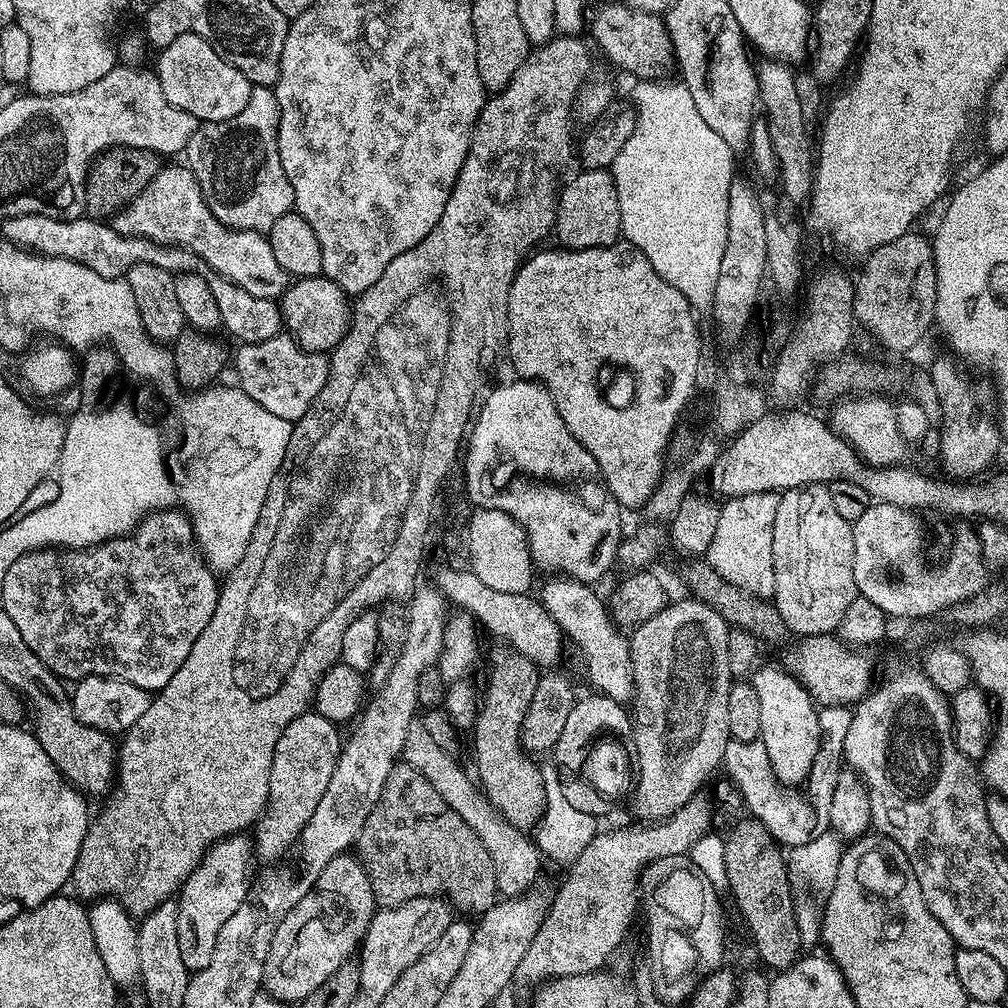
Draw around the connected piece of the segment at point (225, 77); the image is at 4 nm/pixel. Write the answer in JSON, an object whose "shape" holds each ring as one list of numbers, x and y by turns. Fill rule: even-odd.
{"shape":[[187,32,174,38,174,42,170,42,159,56,160,65,155,65,154,71,160,77,166,102,190,114,197,122,222,122,226,118,234,118,234,114,239,114,246,107,246,102,250,102,252,83,198,34]]}

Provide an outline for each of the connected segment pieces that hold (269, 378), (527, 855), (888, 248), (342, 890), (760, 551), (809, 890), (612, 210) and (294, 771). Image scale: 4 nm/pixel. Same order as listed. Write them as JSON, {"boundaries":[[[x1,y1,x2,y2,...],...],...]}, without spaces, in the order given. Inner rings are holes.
{"boundaries":[[[281,334,266,338,266,342,240,344,237,349,234,368,236,364,239,388,250,394,258,406,270,410,270,414,278,414,278,418,300,420,302,414,310,410,310,402,318,398,318,390,326,386,329,357,322,352,307,352,291,335]],[[414,722,408,727,402,760,414,770,418,770,418,774,422,774,422,778,426,778,426,782,430,782,434,790,438,790,442,802,446,802,446,806,450,806,450,810,454,810,458,818,462,818,462,822,466,822,466,826,470,826,470,830,478,834,482,846,486,846,486,854,490,854,490,862,494,862,497,893,504,898,522,895,535,882,536,874,540,870,542,853,535,843,529,837,527,840,524,837,527,835,521,829,500,816,481,789,473,781,473,785,468,781,467,774,456,762,457,757,439,749,438,744,430,738,429,731,420,722]],[[909,230,894,242,883,244,867,253,860,277,855,277,856,297,852,314,860,324,881,344,892,352,912,348,933,325,936,307,936,263,932,258,929,237,919,236]],[[352,854,335,856,318,874,311,890,276,921,264,963,263,991,288,1006,314,994,334,970,353,957,377,910,372,883,359,859]],[[777,492,729,497,720,509,718,530,714,530,714,542,710,542,706,553,707,564,718,570,718,574,722,574,730,586,738,586,738,590,746,590,746,594,760,600,771,601,776,595,772,539,774,515,777,514,780,497],[744,572,748,572,748,576,744,576]],[[831,831,824,832,814,842,806,842,787,853,788,875,796,897,796,922,800,935,800,946,812,950,820,944,820,923,824,917,824,907,834,890,834,878,838,878,842,844]],[[580,170,580,173,558,192,554,236,568,250,609,248,621,239,618,190,608,170]],[[309,710,294,718,294,722,284,728,282,738,278,738,270,766,264,811,254,828,255,847,264,848,266,859,278,859,291,844,293,847,299,841,318,802,322,802,322,794,326,794,326,785,330,783,340,757,340,731,331,720,322,718,315,710]]]}

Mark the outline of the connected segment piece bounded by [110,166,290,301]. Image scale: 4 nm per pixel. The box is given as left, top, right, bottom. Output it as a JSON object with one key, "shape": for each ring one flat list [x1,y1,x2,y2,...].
{"shape":[[187,166,161,167,160,173,149,182,146,190,142,190,142,194,135,196,111,217,110,223,123,236,142,236,160,243,190,248,218,274,242,286,246,294,254,294,254,298,279,301,289,286,289,274,274,259,274,250,270,250,267,235,228,228,218,222]]}

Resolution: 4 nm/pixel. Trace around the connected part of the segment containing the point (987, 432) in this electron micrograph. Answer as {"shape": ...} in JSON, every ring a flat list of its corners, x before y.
{"shape":[[936,360,930,368,932,386,938,392,938,398,941,399,941,420,938,423,940,464,944,467,945,477,956,482,968,482,973,478,983,477,989,471,987,468,995,462,996,455,1000,452,1002,437,997,425,993,421,991,424,980,413,980,404,976,401,971,386,951,364,953,361,948,360]]}

